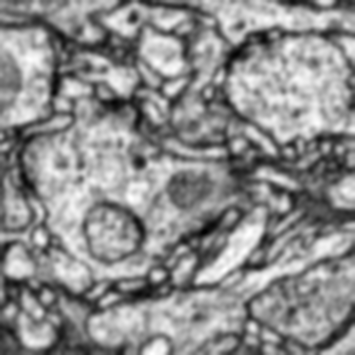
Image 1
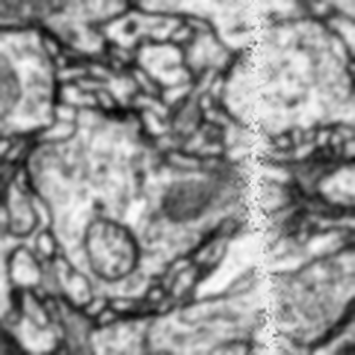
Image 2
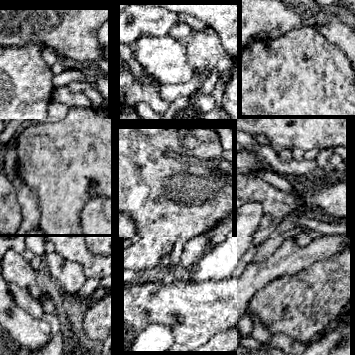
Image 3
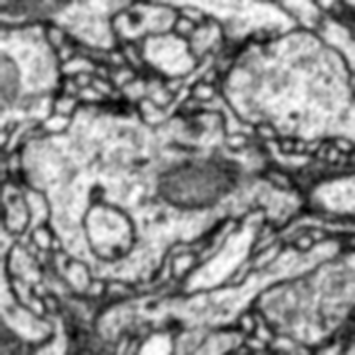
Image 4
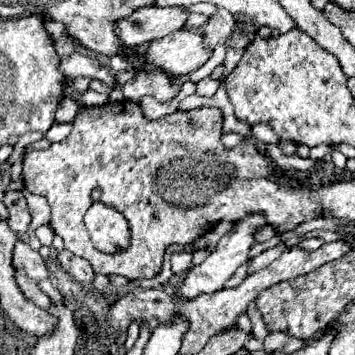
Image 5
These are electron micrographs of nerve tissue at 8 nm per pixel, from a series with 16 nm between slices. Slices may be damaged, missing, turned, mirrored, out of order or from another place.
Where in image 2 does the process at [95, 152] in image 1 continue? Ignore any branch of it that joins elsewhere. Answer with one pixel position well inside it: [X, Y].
[107, 170]

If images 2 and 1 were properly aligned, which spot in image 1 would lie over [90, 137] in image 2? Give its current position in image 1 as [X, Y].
[86, 128]

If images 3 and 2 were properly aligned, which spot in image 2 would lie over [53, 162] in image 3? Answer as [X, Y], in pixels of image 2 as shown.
[63, 179]

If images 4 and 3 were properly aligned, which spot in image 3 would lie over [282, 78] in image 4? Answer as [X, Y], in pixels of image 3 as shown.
[287, 80]

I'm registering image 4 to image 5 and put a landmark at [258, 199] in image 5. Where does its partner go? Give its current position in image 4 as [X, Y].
[258, 197]

